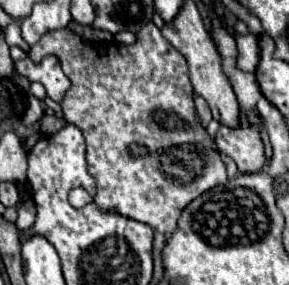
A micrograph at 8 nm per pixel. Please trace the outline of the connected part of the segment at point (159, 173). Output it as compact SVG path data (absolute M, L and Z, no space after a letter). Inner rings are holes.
M153 23L145 25L137 37L135 45L121 45L121 49L117 47L111 53L97 53L97 49L87 45L69 29L55 29L45 33L39 43L31 47L29 57L35 61L45 55L59 57L63 71L71 81L71 89L59 105L65 121L77 125L85 135L89 173L97 179L97 205L105 211L117 211L125 217L147 223L159 233L173 233L181 211L201 193L225 183L227 169L219 159L219 153L213 149L213 139L209 139L205 127L201 127L185 57L169 45ZM111 151L117 151L119 155L109 157L107 153Z

